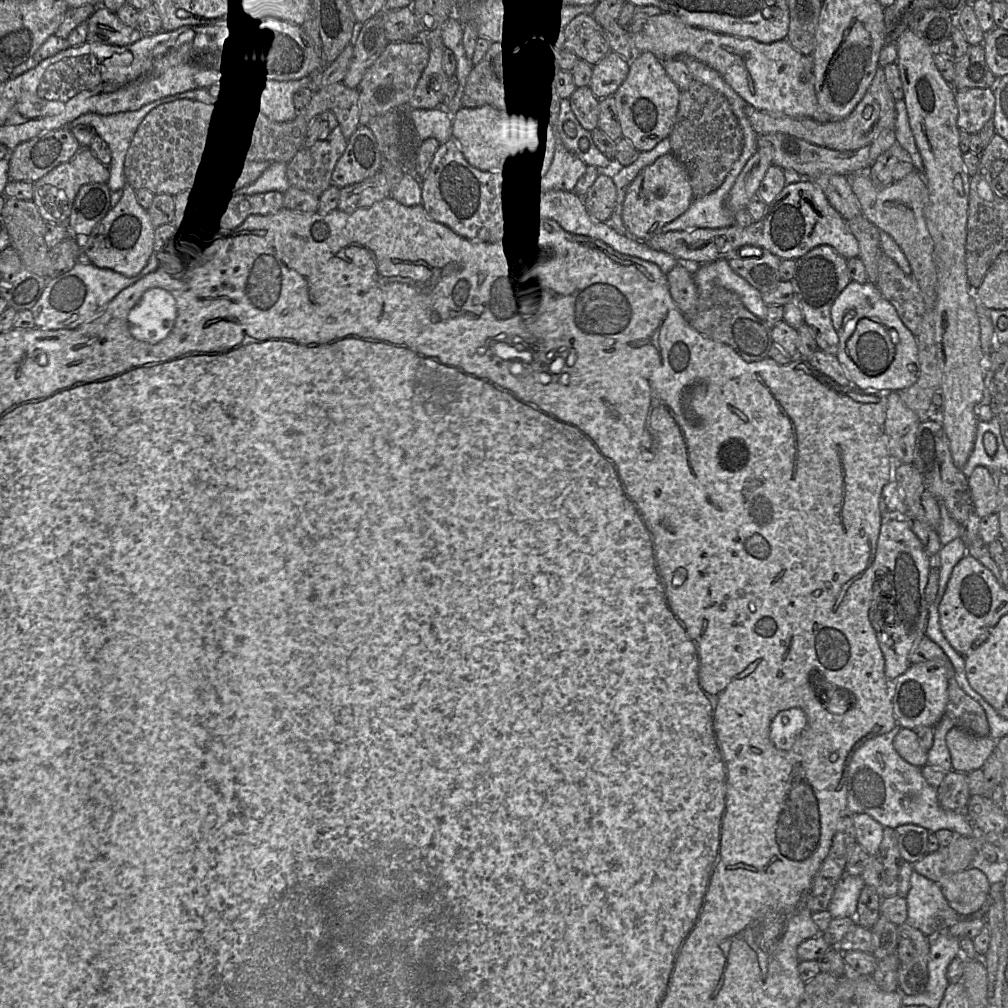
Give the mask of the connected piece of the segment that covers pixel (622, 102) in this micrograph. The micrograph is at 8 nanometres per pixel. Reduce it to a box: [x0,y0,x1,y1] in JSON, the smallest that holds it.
[613,52,681,152]

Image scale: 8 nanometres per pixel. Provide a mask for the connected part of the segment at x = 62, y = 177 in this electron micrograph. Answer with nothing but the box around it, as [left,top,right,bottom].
[32,148,109,224]

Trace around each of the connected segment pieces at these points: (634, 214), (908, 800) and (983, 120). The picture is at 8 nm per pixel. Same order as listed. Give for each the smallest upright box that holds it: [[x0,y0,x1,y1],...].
[[622,153,694,241],[847,726,978,837],[955,88,995,135]]

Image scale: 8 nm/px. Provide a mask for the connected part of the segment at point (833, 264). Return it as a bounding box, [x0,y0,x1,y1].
[791,245,850,356]

